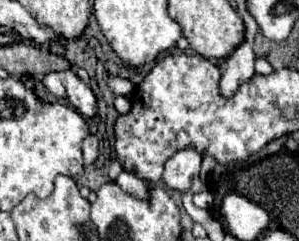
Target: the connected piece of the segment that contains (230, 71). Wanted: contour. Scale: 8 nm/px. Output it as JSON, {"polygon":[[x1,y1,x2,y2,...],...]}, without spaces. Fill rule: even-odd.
{"polygon":[[243,17,245,21,245,41,243,45,239,45,227,59,225,59,225,69,221,71,221,81,219,81,219,93,223,97,233,97,239,87,243,83,247,83,253,77,253,63,255,63,255,55,253,55,253,37,257,35,257,23,253,21,253,17]]}

